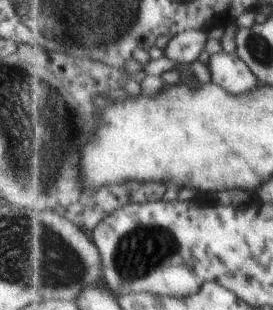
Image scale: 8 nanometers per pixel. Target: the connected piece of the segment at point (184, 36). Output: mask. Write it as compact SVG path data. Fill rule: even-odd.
M190 29L170 38L165 49L166 57L179 65L189 65L199 59L199 55L206 49L209 37L213 36L206 30Z

